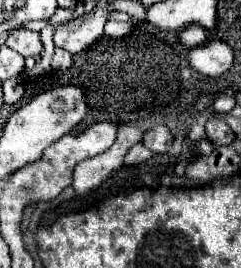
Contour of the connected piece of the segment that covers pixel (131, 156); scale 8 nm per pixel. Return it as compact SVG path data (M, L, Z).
M139 143L139 145L135 145L135 147L131 147L131 149L129 149L129 153L125 155L123 165L127 165L127 167L137 165L137 163L145 161L145 155L147 155L147 149L145 149L145 147Z

